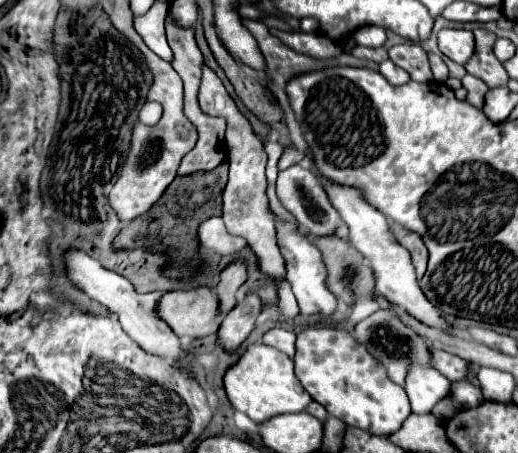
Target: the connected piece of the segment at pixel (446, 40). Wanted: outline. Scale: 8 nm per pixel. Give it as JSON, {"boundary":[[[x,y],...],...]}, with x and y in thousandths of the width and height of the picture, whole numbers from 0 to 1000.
{"boundary":[[[859,62],[859,66],[847,66],[844,79],[847,79],[847,110],[859,124],[867,124],[875,137],[898,141],[913,124],[913,110],[917,110],[913,71]]]}

